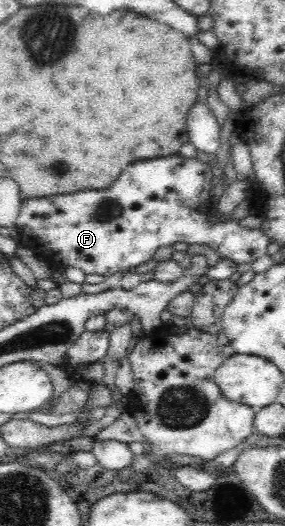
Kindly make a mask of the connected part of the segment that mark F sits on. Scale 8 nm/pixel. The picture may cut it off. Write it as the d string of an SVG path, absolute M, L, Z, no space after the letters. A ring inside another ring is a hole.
M180 153L167 154L129 165L119 175L119 179L116 179L107 189L91 189L91 191L75 192L73 195L57 194L24 200L16 217L16 228L21 245L43 256L55 268L77 267L87 275L99 273L105 277L115 275L117 271L129 267L137 267L151 260L159 247L173 246L177 241L183 241L188 245L193 243L209 245L221 258L231 259L237 266L242 263L252 264L266 254L269 240L259 228L245 228L237 220L209 224L206 218L207 211L203 205L207 193L212 189L211 178L211 168L206 162L196 157L186 158Z

